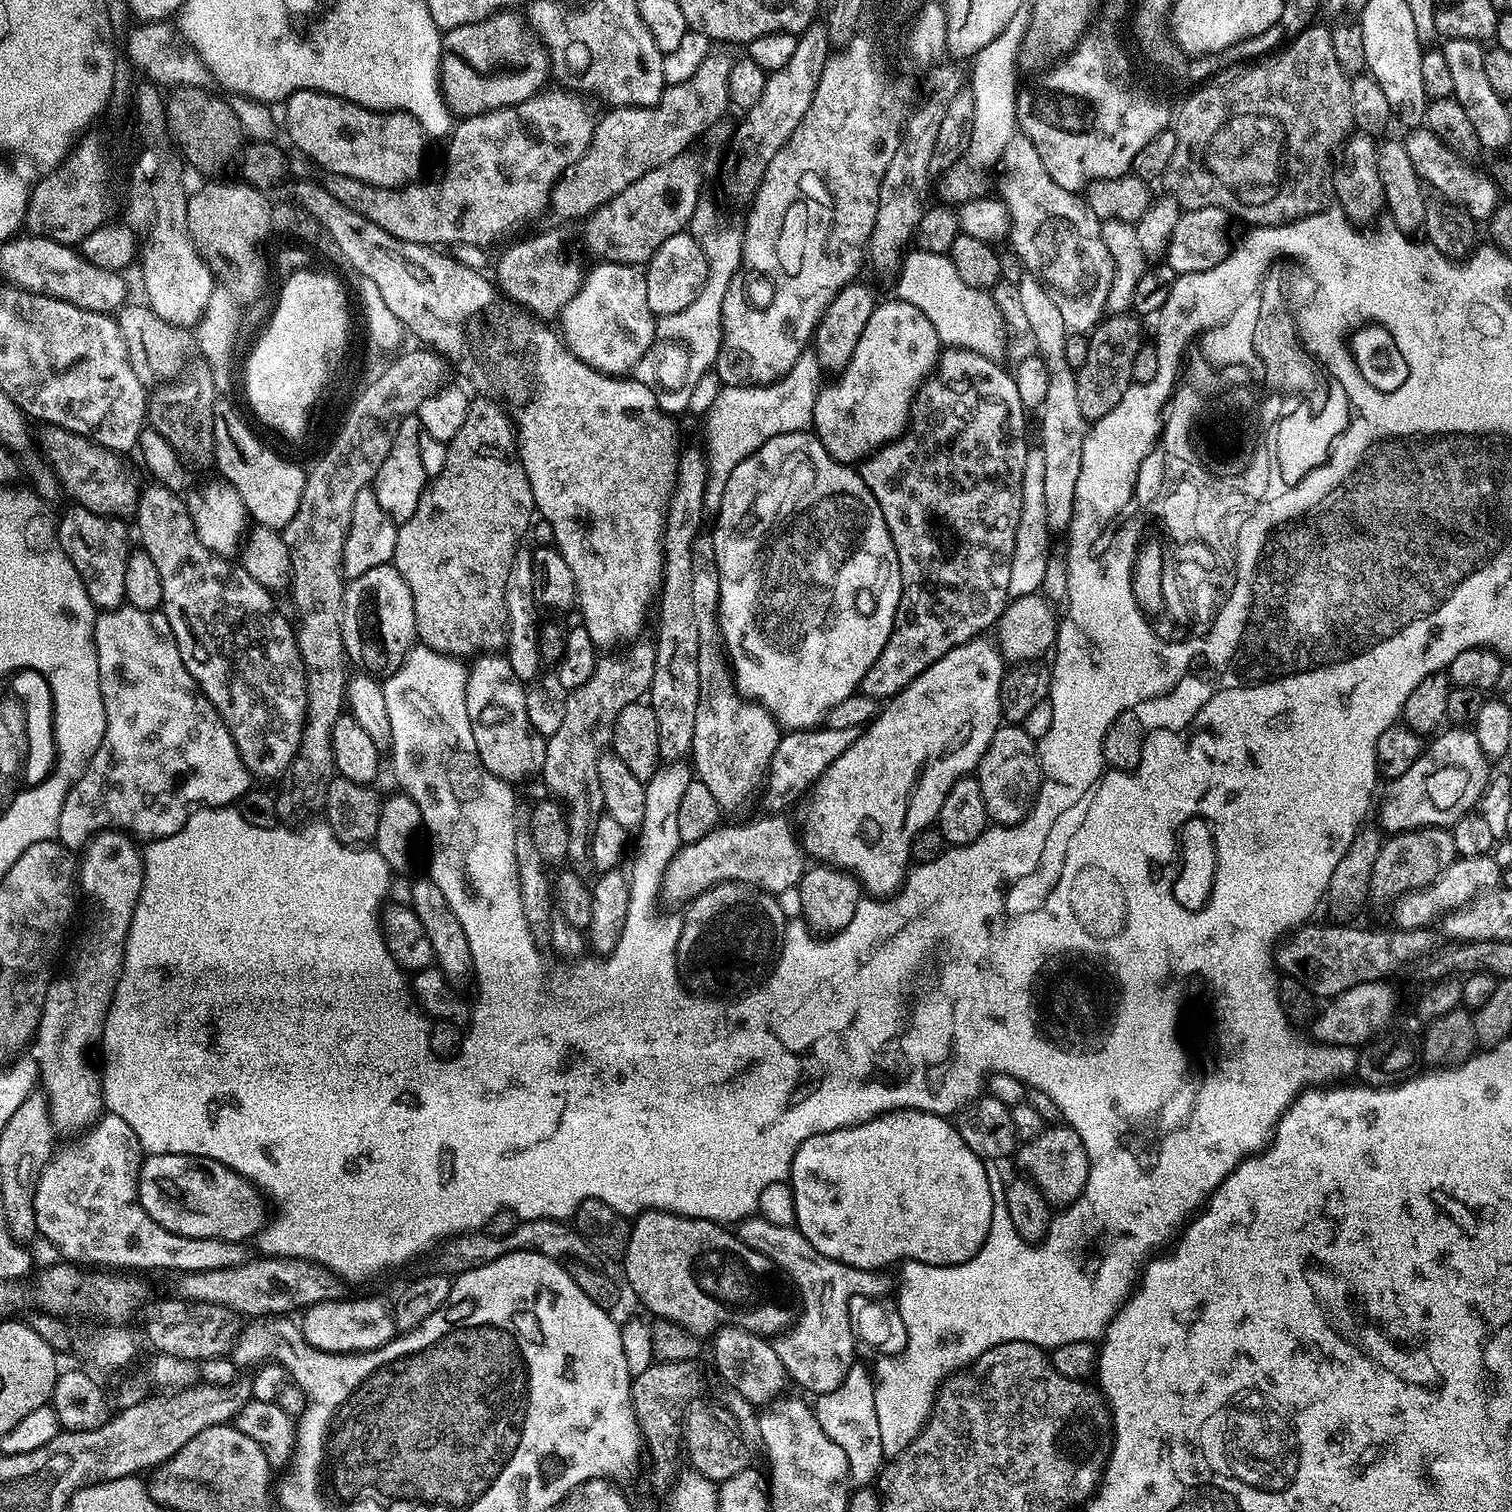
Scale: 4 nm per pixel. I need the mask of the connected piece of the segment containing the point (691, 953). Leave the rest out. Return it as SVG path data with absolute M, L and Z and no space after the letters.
M715 884L710 890L706 890L698 898L694 898L692 903L687 905L682 912L682 923L680 925L680 937L676 947L676 973L680 976L680 982L693 994L703 994L708 998L728 998L733 994L747 994L757 986L764 983L772 974L772 969L780 960L780 947L784 941L784 929L786 927L786 915L780 909L780 904L775 895L770 892L763 892L760 888L751 888L749 884Z

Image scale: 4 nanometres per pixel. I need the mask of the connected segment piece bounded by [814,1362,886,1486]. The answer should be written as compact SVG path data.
M856 1362L846 1374L846 1378L842 1378L842 1386L838 1386L838 1390L830 1390L826 1394L816 1396L814 1400L818 1426L822 1426L828 1437L838 1442L838 1446L842 1446L851 1483L856 1486L871 1485L879 1477L886 1463L882 1450L882 1433L878 1430L878 1413L874 1411L875 1389L873 1373L869 1369L867 1372L860 1362Z

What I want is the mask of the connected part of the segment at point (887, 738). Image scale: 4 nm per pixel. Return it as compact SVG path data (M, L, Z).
M977 638L975 640L969 640L968 643L958 646L954 650L950 650L942 658L938 658L938 662L934 662L925 672L918 674L918 678L911 680L898 695L891 697L890 703L887 705L889 708L885 712L883 709L861 731L859 738L857 738L854 744L837 758L834 763L829 765L826 771L812 784L806 796L808 801L804 804L804 817L800 820L800 828L798 824L798 839L803 851L811 859L813 856L816 859L813 861L819 862L821 865L831 866L839 869L841 872L851 873L857 883L860 884L861 889L869 897L892 898L896 896L904 883L905 876L910 871L908 859L912 856L912 843L915 842L916 835L927 824L935 825L937 823L940 811L942 810L942 802L946 798L950 786L954 786L954 782L958 782L963 776L975 773L976 769L980 766L980 760L986 754L986 750L994 738L994 734L1002 726L1002 717L1000 714L1000 683L1002 682L1005 671L1006 662L1001 656L999 649L989 641L987 644L984 638Z

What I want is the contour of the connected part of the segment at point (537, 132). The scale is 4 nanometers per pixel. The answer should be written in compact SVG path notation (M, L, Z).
M555 87L554 92L549 90L541 91L539 94L530 97L529 100L523 100L521 104L515 104L509 108L499 108L498 110L490 110L486 114L478 114L477 116L465 116L453 127L448 140L448 161L444 164L444 177L441 180L432 180L429 184L425 182L413 182L403 188L379 188L373 184L362 182L358 178L350 178L344 173L338 173L335 178L330 178L328 188L340 197L354 210L354 214L362 214L362 218L370 218L370 222L374 222L374 226L378 226L382 230L386 230L386 234L394 234L394 238L405 240L406 242L414 242L415 244L426 244L429 246L448 246L444 244L492 244L496 238L503 234L504 231L510 229L514 224L520 223L522 220L528 219L530 216L536 215L544 208L549 207L552 199L552 188L560 179L561 172L582 156L586 150L586 146L590 146L590 138L592 137L592 125L594 116L588 113L588 108L583 104L581 97L571 90L565 90L563 87Z

